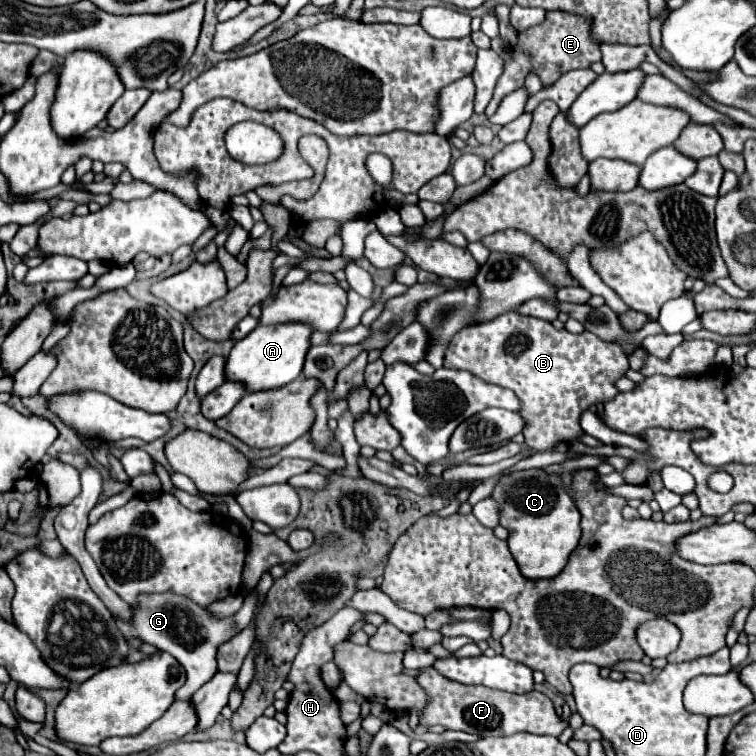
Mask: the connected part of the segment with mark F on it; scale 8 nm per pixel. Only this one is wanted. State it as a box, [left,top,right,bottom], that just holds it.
[417,667,567,737]

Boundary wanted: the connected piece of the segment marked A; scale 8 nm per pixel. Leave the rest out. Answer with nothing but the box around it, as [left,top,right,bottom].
[225,323,313,391]

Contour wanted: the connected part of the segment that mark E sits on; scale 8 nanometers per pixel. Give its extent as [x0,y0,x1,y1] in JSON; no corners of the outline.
[485,11,601,117]

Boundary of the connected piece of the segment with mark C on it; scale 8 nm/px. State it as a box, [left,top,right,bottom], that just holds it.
[493,469,581,581]

